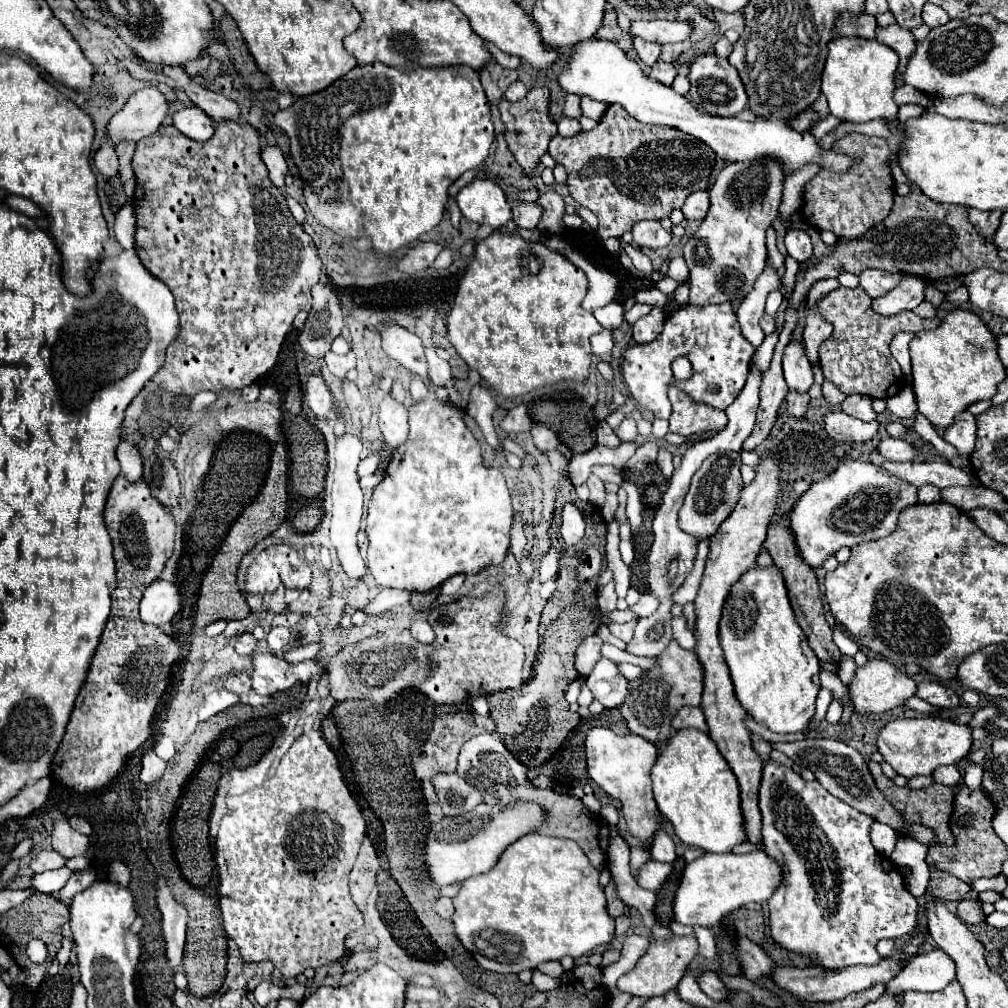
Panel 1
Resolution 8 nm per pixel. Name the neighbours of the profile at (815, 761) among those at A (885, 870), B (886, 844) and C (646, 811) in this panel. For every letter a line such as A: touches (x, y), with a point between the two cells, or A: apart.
A: touches (844, 801)
B: touches (888, 826)
C: apart

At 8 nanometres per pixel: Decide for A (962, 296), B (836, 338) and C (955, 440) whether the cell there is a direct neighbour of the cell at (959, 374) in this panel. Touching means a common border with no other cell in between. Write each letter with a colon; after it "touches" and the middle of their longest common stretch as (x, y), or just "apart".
A: touches (958, 306)
B: touches (929, 329)
C: touches (955, 417)

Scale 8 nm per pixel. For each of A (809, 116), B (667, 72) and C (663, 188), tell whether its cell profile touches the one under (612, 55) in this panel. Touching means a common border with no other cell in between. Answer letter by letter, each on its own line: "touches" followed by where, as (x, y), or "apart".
A: touches (795, 129)
B: touches (657, 79)
C: touches (665, 126)

